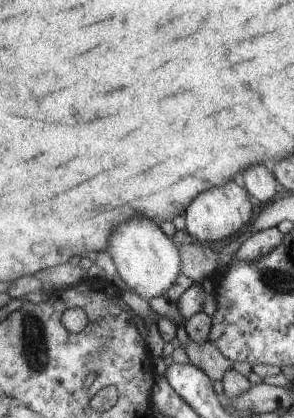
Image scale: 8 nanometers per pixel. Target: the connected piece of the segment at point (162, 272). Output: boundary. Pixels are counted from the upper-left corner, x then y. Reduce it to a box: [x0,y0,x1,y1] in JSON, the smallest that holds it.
[107,217,180,300]

